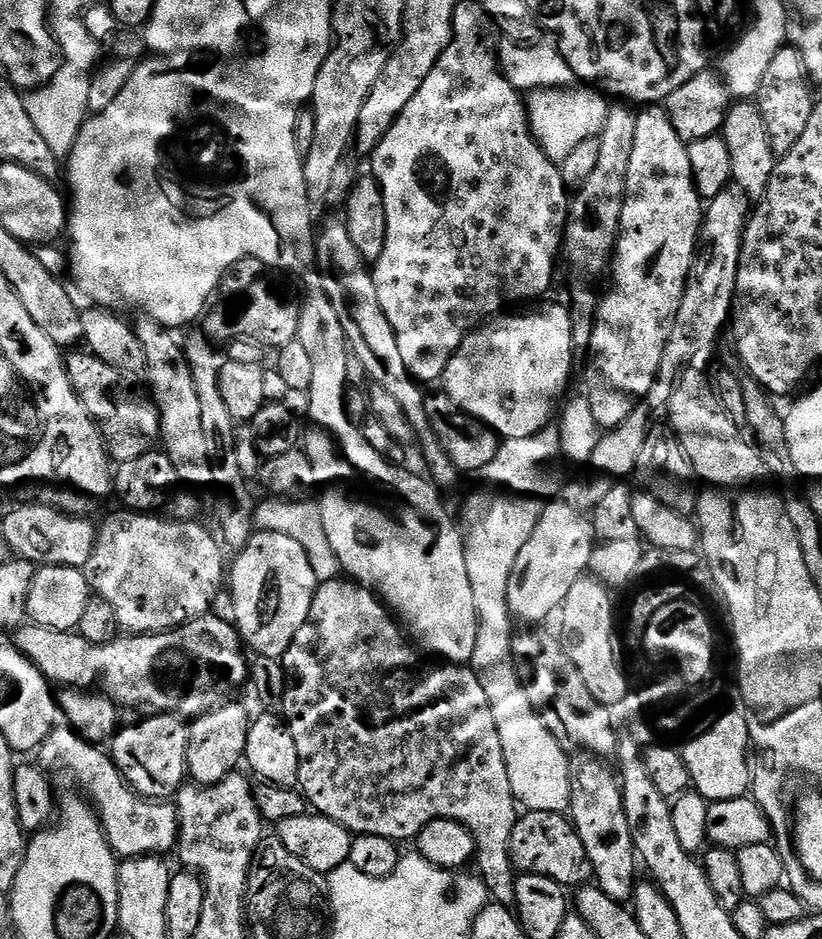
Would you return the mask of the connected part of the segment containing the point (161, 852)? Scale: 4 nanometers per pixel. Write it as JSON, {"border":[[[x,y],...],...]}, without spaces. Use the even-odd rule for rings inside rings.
{"border":[[[71,727],[53,728],[44,740],[44,745],[35,753],[34,760],[49,777],[57,781],[73,780],[81,788],[77,789],[86,794],[92,807],[96,809],[106,842],[117,857],[124,860],[136,860],[140,856],[164,858],[180,841],[180,823],[175,803],[145,800],[143,796],[137,795],[116,769],[111,755],[103,747],[85,740],[79,732],[72,731]]]}

